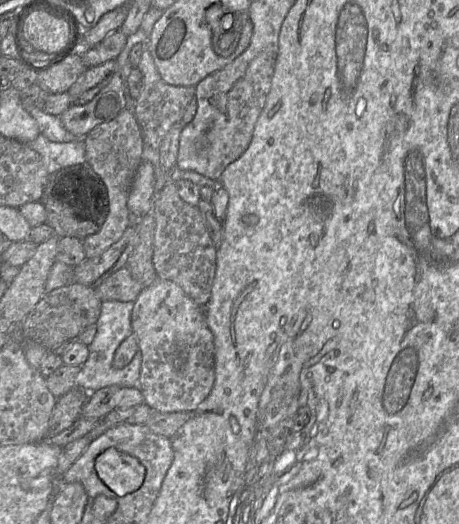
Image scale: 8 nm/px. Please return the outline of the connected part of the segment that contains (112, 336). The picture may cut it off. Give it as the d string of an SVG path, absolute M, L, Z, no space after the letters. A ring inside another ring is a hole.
M103 301L101 306L100 317L96 322L97 332L90 345L87 361L82 365L81 371L76 378L76 387L83 389L89 393L108 386L120 387L138 387L140 378L142 354L137 351L132 361L122 369L113 367L113 359L116 350L121 343L133 334L131 326L131 314L134 307L134 302L120 301Z

